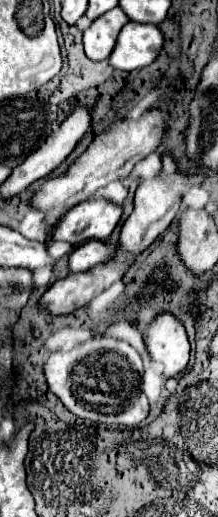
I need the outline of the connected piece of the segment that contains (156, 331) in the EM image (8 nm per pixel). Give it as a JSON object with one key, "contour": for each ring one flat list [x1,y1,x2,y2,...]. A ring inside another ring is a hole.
{"contour":[[160,314,146,330,146,344,152,358,164,364,164,378,176,376,188,364,190,342,182,322,172,314]]}

